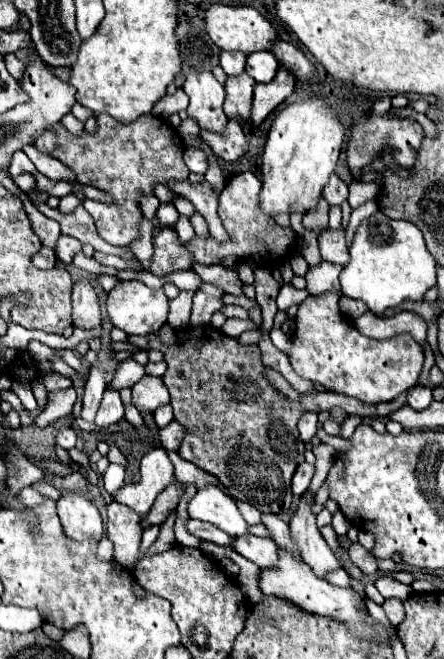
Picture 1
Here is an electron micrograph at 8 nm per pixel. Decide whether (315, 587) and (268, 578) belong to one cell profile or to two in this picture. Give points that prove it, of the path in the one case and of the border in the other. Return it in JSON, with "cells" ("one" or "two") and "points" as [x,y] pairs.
{"cells":"one","points":[[292,578]]}

